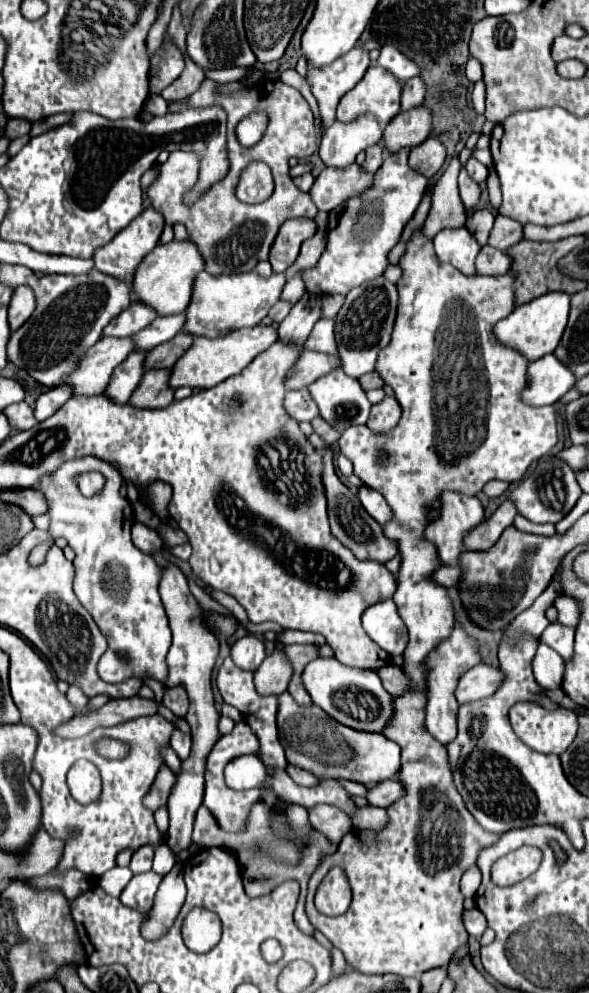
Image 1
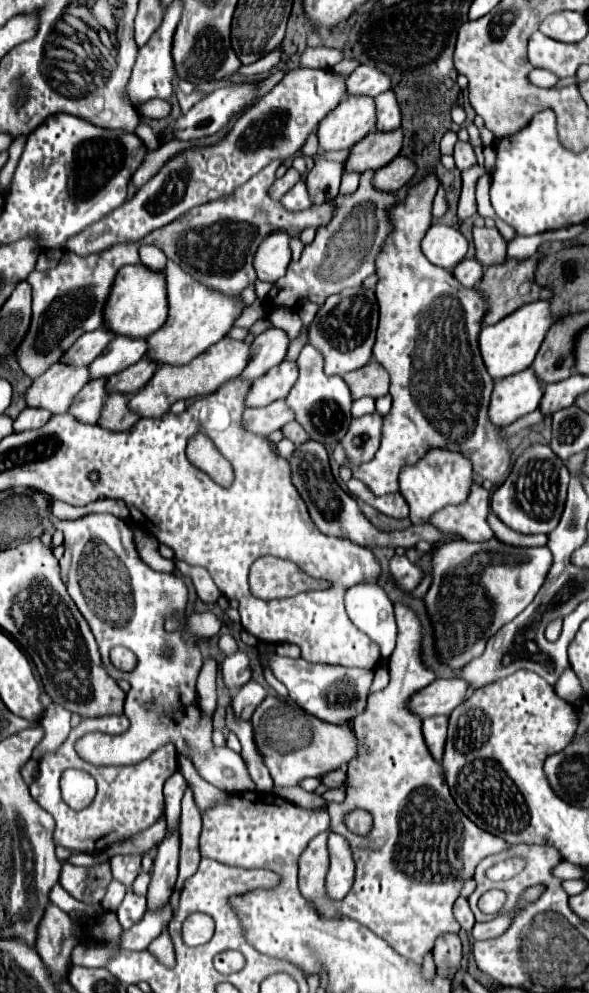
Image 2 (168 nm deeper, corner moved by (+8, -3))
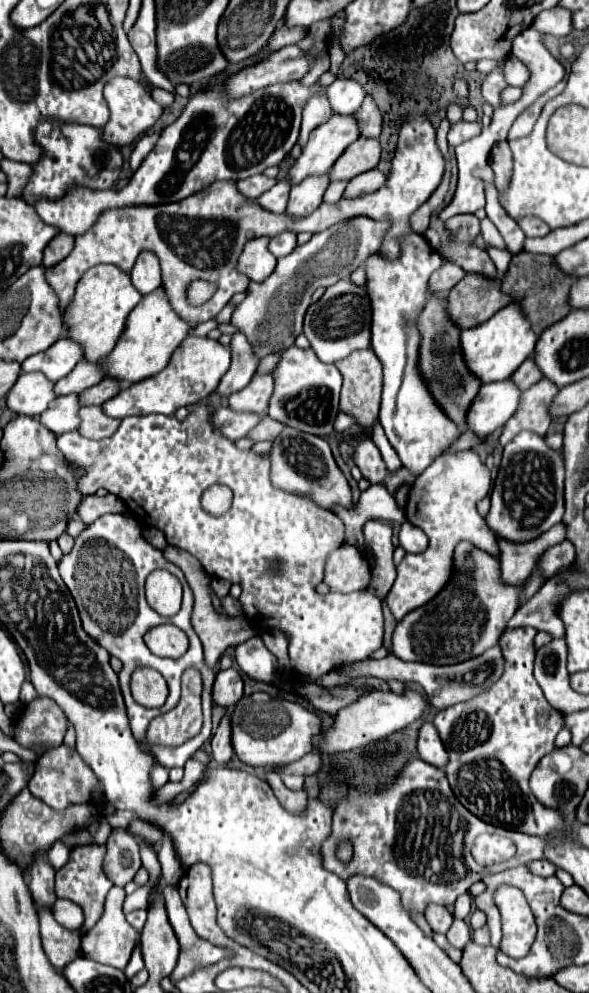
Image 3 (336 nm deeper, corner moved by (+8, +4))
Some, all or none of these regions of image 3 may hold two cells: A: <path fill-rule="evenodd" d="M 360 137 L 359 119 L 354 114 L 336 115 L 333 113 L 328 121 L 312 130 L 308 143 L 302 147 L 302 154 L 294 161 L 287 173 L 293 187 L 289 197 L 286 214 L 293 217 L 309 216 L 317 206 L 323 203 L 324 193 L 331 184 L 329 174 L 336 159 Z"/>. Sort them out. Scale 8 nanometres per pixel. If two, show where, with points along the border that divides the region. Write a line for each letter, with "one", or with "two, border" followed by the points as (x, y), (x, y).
A: two, border (328, 172), (308, 175), (293, 185)

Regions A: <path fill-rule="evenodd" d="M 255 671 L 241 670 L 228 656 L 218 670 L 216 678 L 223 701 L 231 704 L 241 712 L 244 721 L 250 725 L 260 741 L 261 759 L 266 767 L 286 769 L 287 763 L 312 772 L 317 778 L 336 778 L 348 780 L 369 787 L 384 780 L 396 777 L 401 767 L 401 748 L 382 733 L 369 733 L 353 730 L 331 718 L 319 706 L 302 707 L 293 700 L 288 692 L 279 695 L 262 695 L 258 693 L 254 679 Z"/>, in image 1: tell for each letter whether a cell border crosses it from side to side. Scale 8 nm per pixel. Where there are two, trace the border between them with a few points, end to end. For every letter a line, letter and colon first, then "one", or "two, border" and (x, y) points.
A: two, border (279, 695), (277, 698), (276, 726), (287, 762)

